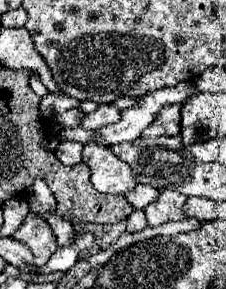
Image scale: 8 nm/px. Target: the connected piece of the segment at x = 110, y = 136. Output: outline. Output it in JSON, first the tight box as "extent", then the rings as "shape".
{"extent":[99,81,195,145],"shape":[[[181,81],[175,87],[161,87],[137,99],[135,107],[121,111],[121,121],[113,123],[111,127],[99,129],[99,137],[103,145],[117,145],[125,141],[135,141],[141,137],[141,131],[149,127],[159,111],[167,105],[185,103],[189,95],[195,93],[195,85],[191,81]]]}

